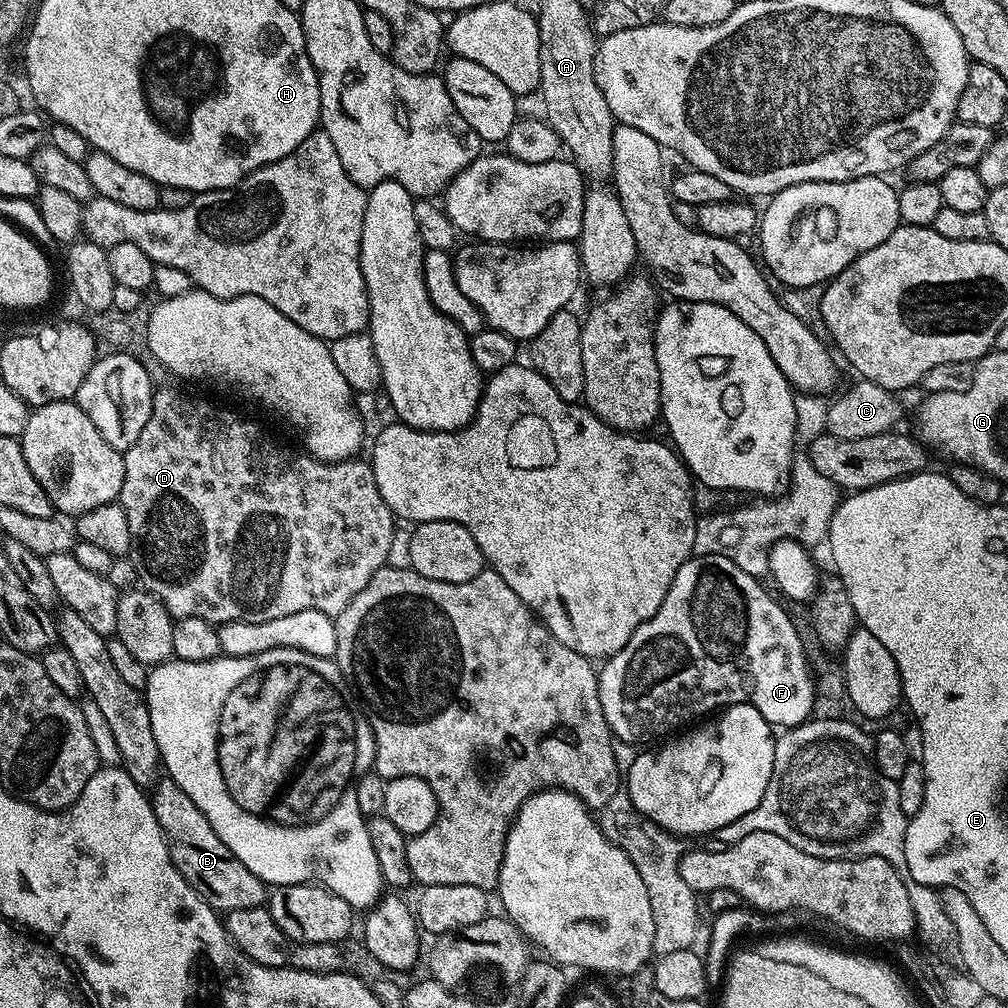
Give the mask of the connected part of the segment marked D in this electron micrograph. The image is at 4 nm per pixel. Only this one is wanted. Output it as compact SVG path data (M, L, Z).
M157 387L153 391L152 409L146 427L142 429L142 434L138 434L138 442L122 454L124 481L118 503L126 510L126 518L130 518L139 583L153 592L176 620L206 618L211 624L219 626L226 622L270 622L270 618L286 618L286 614L298 614L298 610L322 610L322 614L333 618L342 614L342 610L350 606L354 594L358 594L358 590L362 590L366 582L370 582L370 578L387 565L390 542L397 527L390 506L386 506L378 490L378 482L374 482L371 463L367 459L353 458L328 464L309 456L307 451L295 452L279 444L274 437L267 436L262 425L228 408L219 408L200 396L191 396L180 388L172 387Z

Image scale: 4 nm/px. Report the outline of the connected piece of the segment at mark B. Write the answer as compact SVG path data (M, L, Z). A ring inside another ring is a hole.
M167 778L157 780L151 789L150 799L154 818L158 818L158 826L162 826L162 834L168 843L172 865L180 871L182 878L186 878L186 882L209 906L216 909L217 913L227 914L234 910L259 908L265 903L266 885L264 881L250 874L250 870L246 870L246 866L242 866L242 862L238 862L238 858L230 854L230 846L226 846L226 842L222 842L218 834L214 834L214 826L206 822L206 814L202 814L202 810L198 810L198 806L190 802L188 795L173 780Z

